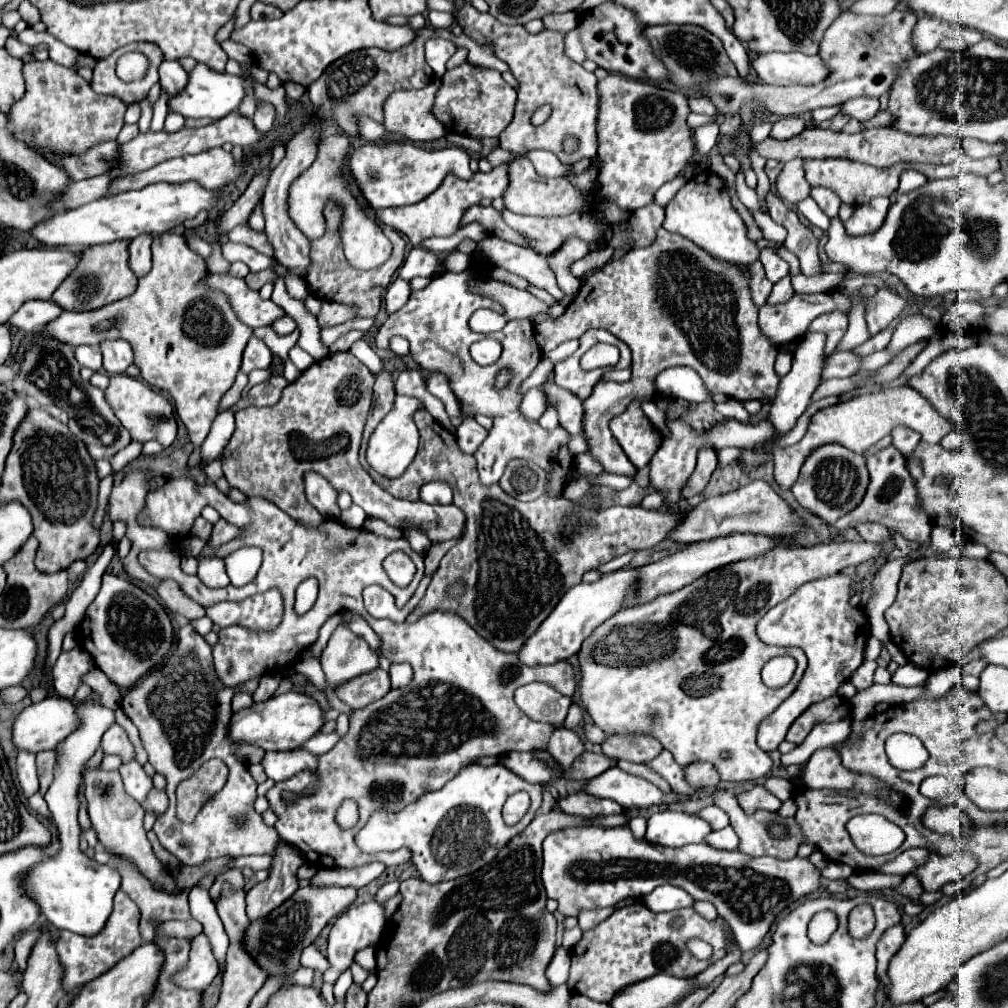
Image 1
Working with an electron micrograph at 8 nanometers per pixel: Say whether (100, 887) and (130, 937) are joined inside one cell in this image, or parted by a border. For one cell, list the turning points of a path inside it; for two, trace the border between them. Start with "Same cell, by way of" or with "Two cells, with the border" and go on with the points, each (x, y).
Two cells, with the border (60, 930), (69, 930), (74, 932), (74, 934), (82, 936), (95, 936), (98, 932), (101, 932), (112, 913), (114, 896), (120, 889)

